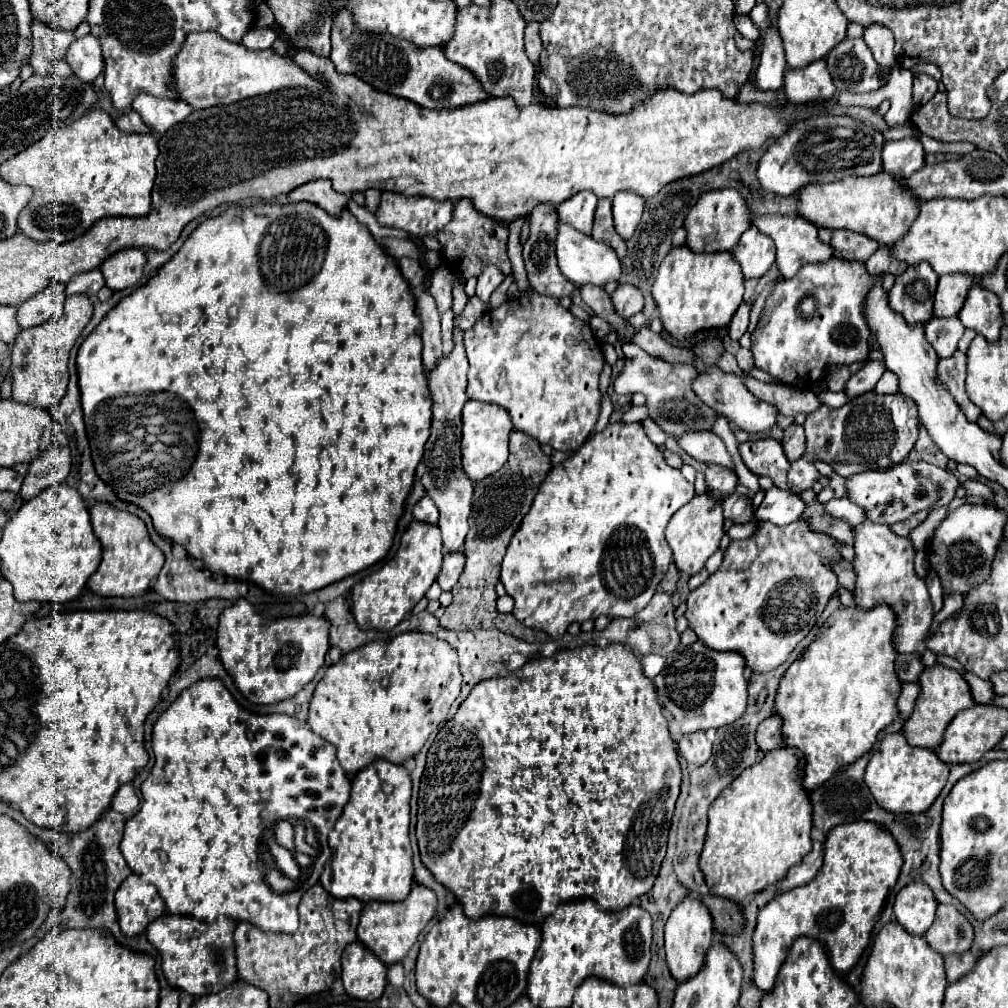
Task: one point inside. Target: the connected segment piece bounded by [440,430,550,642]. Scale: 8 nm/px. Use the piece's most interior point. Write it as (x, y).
(501, 501)

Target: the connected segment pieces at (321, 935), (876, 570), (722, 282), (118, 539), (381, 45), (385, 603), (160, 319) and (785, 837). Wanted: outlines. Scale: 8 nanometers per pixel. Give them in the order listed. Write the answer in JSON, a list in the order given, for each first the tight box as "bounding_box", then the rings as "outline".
[{"bounding_box":[234,884,362,1004],"outline":[[[314,884],[300,900],[300,928],[294,934],[264,932],[250,922],[238,922],[234,932],[238,974],[248,984],[268,992],[270,1004],[288,1002],[292,996],[322,992],[340,976],[340,954],[344,946],[356,940],[356,922],[360,920],[362,902],[356,898],[332,898],[320,884]]]},{"bounding_box":[854,520,932,654],"outline":[[[866,520],[856,528],[854,538],[856,562],[856,606],[872,608],[880,602],[890,604],[898,614],[896,630],[896,650],[902,654],[924,654],[928,650],[928,632],[932,624],[932,602],[926,590],[926,582],[914,572],[914,548],[908,538],[896,536],[888,526],[878,526]]]},{"bounding_box":[652,244,744,340],"outline":[[[688,244],[672,248],[658,268],[652,296],[664,328],[678,340],[690,340],[700,330],[724,328],[742,302],[744,276],[730,252],[692,252]]]},{"bounding_box":[88,502,164,596],"outline":[[[94,502],[90,506],[90,518],[94,532],[102,544],[102,562],[98,570],[88,578],[88,588],[100,596],[140,596],[148,590],[152,578],[158,576],[164,554],[152,542],[146,524],[136,514],[118,510],[108,502]]]},{"bounding_box":[330,10,490,110],"outline":[[[338,10],[332,16],[330,60],[338,72],[354,74],[380,92],[408,98],[430,110],[456,108],[490,98],[476,76],[468,68],[450,62],[444,50],[418,50],[412,48],[412,42],[388,34],[358,34],[358,30],[352,30],[352,18],[348,18],[346,10]]]},{"bounding_box":[352,520,442,630],"outline":[[[412,520],[402,534],[400,548],[392,562],[366,576],[352,588],[352,614],[362,630],[392,630],[426,594],[438,576],[442,564],[442,540],[436,524]]]},{"bounding_box":[76,202,432,596],"outline":[[[266,202],[266,204],[254,204],[250,208],[242,208],[236,214],[234,214],[234,210],[226,210],[216,218],[204,220],[188,236],[188,240],[182,244],[182,248],[158,270],[156,276],[152,276],[144,286],[140,286],[132,294],[128,294],[116,308],[112,308],[104,316],[104,320],[98,324],[98,328],[82,342],[82,346],[78,350],[76,368],[78,368],[78,380],[80,380],[82,410],[84,410],[86,432],[88,432],[88,440],[90,440],[90,448],[92,448],[92,460],[94,460],[98,476],[114,488],[118,498],[122,498],[126,502],[134,502],[142,510],[146,510],[152,516],[154,528],[160,536],[182,544],[192,558],[204,560],[204,564],[210,572],[222,572],[224,576],[234,578],[234,580],[254,582],[274,594],[292,594],[292,596],[308,594],[308,592],[320,590],[336,580],[342,580],[344,576],[350,576],[354,572],[360,572],[360,570],[372,566],[374,562],[382,560],[392,546],[396,524],[404,510],[404,500],[410,494],[410,488],[414,484],[414,472],[416,472],[418,462],[422,460],[424,444],[430,434],[432,400],[430,400],[428,380],[426,380],[426,372],[424,372],[422,358],[420,358],[420,354],[422,354],[422,338],[420,338],[422,320],[416,314],[418,312],[416,312],[414,294],[410,290],[410,284],[400,274],[396,260],[392,256],[388,256],[384,252],[384,248],[374,242],[368,228],[364,224],[360,224],[346,208],[342,210],[340,216],[332,216],[326,210],[322,210],[318,204],[312,204],[312,202],[296,202],[296,204]]]},{"bounding_box":[700,746,814,904],"outline":[[[784,746],[784,748],[780,748],[780,750],[764,752],[764,756],[762,756],[762,760],[760,760],[758,764],[746,768],[746,770],[736,778],[736,782],[732,782],[728,788],[724,788],[722,794],[720,794],[720,798],[716,798],[716,800],[710,804],[710,810],[708,810],[708,820],[710,820],[710,822],[708,822],[706,844],[704,844],[702,854],[700,854],[700,868],[702,868],[702,872],[704,872],[704,878],[706,878],[708,886],[710,886],[710,892],[712,892],[714,896],[722,896],[722,898],[728,898],[728,900],[740,904],[744,898],[750,898],[750,896],[754,896],[756,892],[764,890],[766,886],[780,882],[780,878],[788,872],[788,868],[794,866],[794,864],[798,864],[798,862],[802,862],[804,854],[808,854],[808,852],[812,850],[812,838],[810,838],[810,830],[812,830],[812,826],[814,826],[814,820],[812,820],[812,800],[810,800],[808,790],[804,788],[804,774],[800,774],[800,770],[802,770],[802,756],[800,756],[800,752],[798,752],[796,748]]]}]

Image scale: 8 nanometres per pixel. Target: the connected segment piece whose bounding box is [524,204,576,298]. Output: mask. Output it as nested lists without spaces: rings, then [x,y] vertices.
[[[538,204],[534,206],[534,210],[528,216],[528,226],[530,226],[530,238],[524,244],[524,264],[526,264],[526,272],[528,272],[528,282],[530,286],[544,296],[550,298],[564,298],[570,296],[576,286],[572,286],[572,282],[568,282],[558,266],[556,266],[556,232],[558,232],[558,214],[556,214],[556,206],[548,206],[548,204]]]

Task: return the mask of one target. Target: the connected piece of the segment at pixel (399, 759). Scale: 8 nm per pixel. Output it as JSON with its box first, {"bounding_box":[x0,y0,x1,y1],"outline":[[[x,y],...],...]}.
{"bounding_box":[308,632,462,774],"outline":[[[404,632],[392,640],[368,642],[328,666],[310,700],[308,724],[314,734],[336,746],[340,766],[348,774],[360,772],[378,758],[402,764],[404,760],[414,758],[426,744],[428,736],[446,720],[452,702],[460,694],[460,684],[462,672],[458,654],[448,642],[430,632]]]}

